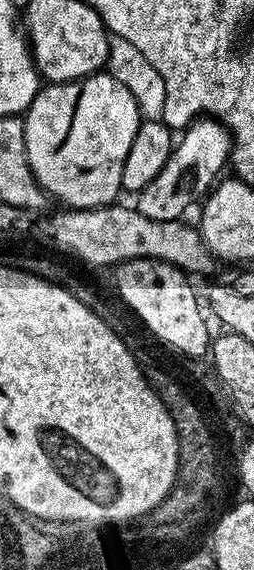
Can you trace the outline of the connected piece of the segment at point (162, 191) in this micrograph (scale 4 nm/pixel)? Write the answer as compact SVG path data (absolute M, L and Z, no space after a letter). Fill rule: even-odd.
M197 118L183 129L181 138L173 147L162 174L138 193L136 209L154 221L181 219L196 196L203 197L217 183L219 174L229 163L232 155L232 138L227 128L218 120Z

